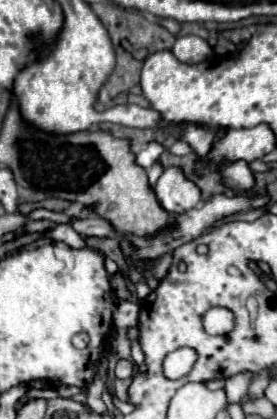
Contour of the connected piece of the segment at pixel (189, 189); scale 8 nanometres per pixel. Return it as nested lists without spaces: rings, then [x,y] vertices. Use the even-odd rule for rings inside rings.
[[[166,167],[154,189],[162,207],[174,215],[200,208],[204,203],[200,187],[180,167]]]

